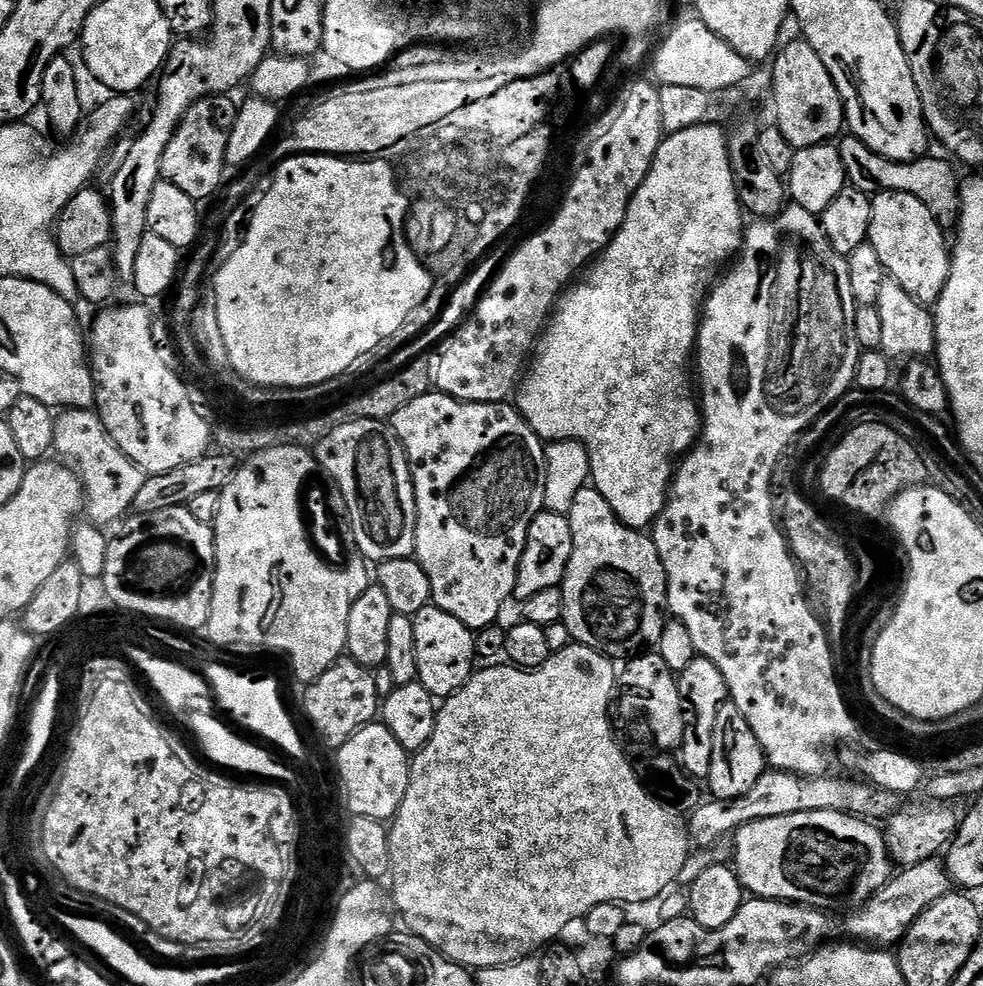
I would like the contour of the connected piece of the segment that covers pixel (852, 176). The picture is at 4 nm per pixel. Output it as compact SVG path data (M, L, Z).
M851 134L845 135L839 141L838 150L842 154L843 168L847 170L851 187L869 194L877 192L914 194L914 198L918 198L936 216L940 227L946 232L956 226L960 212L960 178L957 178L947 159L944 161L940 158L930 158L931 156L923 156L913 161L886 159Z

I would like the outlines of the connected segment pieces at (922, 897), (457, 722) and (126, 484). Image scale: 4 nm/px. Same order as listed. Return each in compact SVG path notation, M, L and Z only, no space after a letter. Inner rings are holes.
M933 858L897 871L882 890L878 890L865 904L849 911L844 920L853 941L864 946L893 946L903 941L904 935L927 908L934 906L938 898L949 895L950 881L945 861Z
M575 642L561 652L553 652L541 668L529 670L500 663L484 666L481 672L480 669L473 671L471 678L439 705L434 734L430 734L430 742L426 742L426 746L411 757L406 798L402 798L400 809L392 817L388 828L392 880L390 900L399 919L400 916L404 919L405 926L409 928L407 931L416 940L425 940L444 959L463 964L469 970L502 966L539 953L548 946L543 944L558 939L571 926L572 920L583 921L594 906L631 906L663 897L677 883L679 871L690 855L690 837L685 821L665 804L659 804L645 785L644 788L640 785L625 749L616 743L612 724L608 720L608 704L616 690L617 665L612 665L615 663L609 657L593 648Z
M86 408L61 411L56 416L52 447L55 455L80 479L84 488L83 507L86 512L88 508L86 516L92 524L109 526L115 520L123 521L133 511L132 503L138 496L138 489L142 487L146 473L137 464L130 462L126 454L122 454L95 411Z

